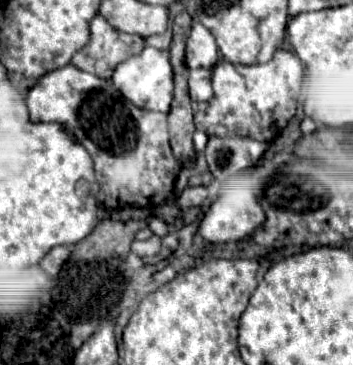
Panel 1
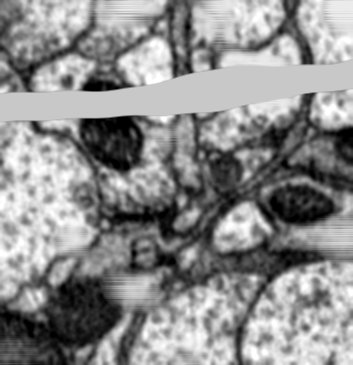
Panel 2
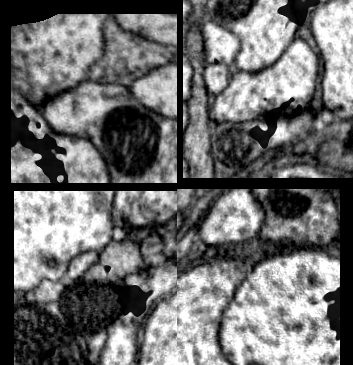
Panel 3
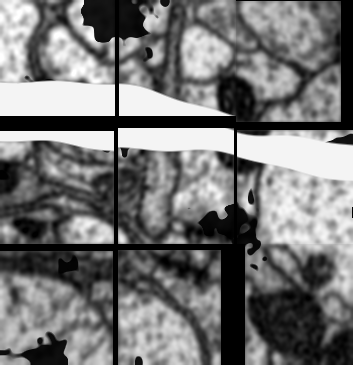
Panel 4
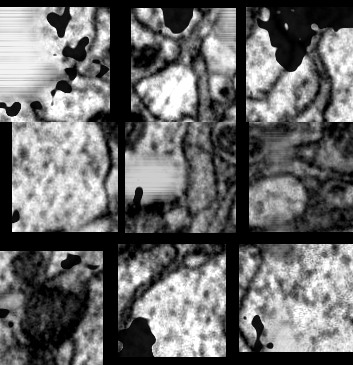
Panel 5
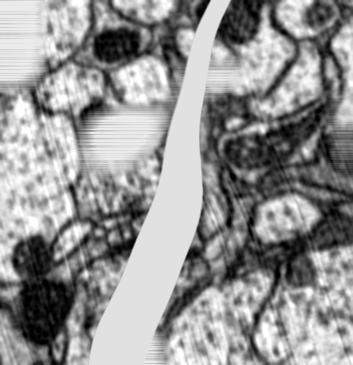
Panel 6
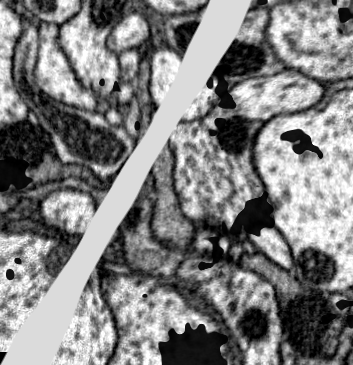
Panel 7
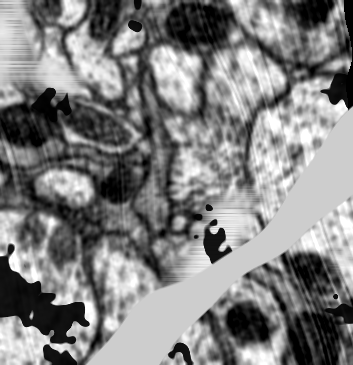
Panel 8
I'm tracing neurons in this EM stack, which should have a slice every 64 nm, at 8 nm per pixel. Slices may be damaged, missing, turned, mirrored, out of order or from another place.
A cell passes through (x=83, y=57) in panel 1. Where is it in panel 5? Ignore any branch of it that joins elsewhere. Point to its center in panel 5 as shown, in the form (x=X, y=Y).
(x=138, y=52)

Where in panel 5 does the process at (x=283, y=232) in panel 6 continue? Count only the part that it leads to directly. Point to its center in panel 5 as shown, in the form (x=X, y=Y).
(x=274, y=201)

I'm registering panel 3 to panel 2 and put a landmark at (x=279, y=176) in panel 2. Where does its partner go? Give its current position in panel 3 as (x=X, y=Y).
(x=286, y=157)

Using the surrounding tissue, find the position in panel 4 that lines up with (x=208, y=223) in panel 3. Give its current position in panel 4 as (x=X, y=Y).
(x=128, y=238)

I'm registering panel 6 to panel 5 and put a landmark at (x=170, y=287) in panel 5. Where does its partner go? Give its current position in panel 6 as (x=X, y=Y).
(x=201, y=302)

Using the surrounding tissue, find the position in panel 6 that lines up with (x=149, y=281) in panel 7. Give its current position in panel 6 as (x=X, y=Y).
(x=227, y=278)

